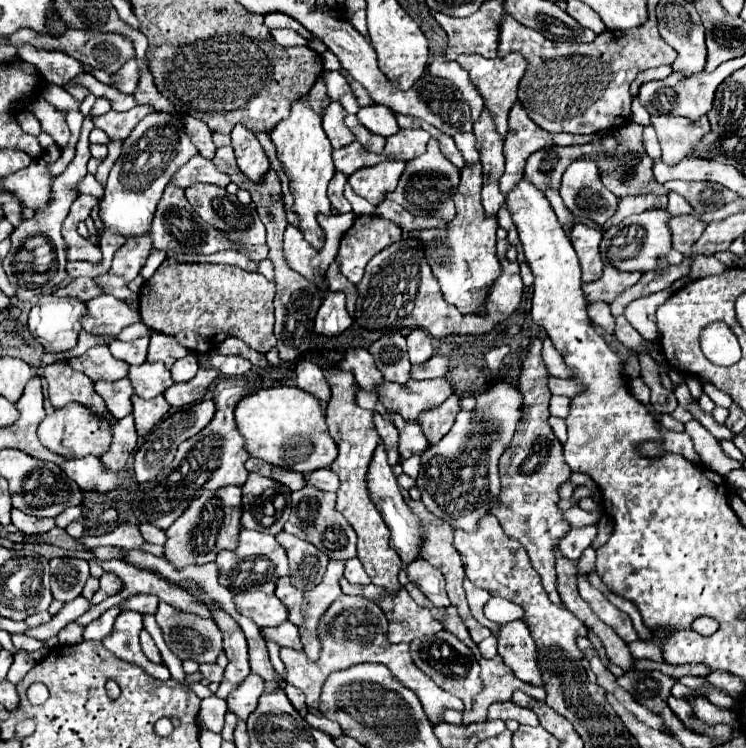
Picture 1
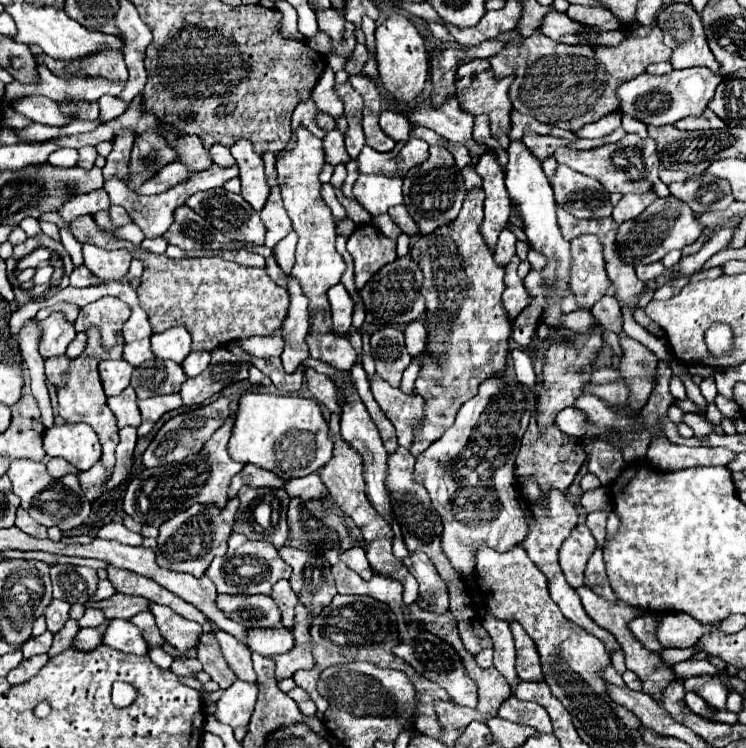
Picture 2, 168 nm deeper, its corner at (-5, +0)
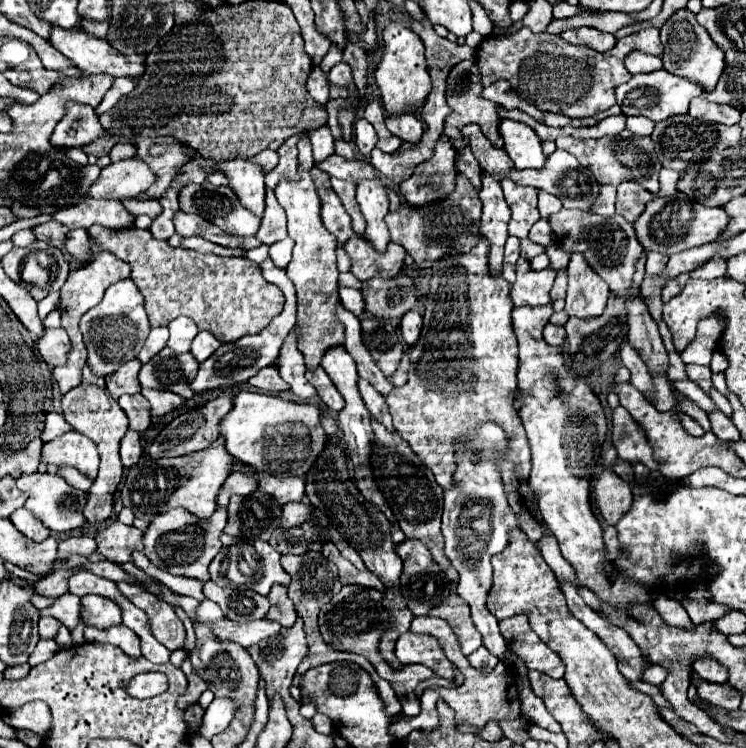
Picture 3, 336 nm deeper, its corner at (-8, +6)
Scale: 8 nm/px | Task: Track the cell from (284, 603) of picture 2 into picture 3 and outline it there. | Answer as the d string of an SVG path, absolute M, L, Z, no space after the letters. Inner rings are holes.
M274 585L268 593L268 601L270 601L270 611L266 613L264 619L268 621L276 621L280 623L282 627L292 627L294 621L296 621L296 611L294 611L294 605L292 601L288 599L286 595L286 587L282 585Z

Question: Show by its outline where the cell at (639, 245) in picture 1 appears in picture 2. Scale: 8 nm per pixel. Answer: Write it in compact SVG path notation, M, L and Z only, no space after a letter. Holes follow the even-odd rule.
M665 197L653 201L637 219L629 219L619 225L615 245L617 253L623 259L623 263L637 265L637 263L655 263L665 257L665 253L673 249L683 249L685 245L693 243L701 235L701 225L697 223L697 217L693 211L677 197Z

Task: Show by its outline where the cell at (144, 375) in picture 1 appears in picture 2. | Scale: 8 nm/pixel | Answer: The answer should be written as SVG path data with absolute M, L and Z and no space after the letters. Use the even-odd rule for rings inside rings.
M151 359L133 371L131 385L137 391L137 397L145 399L145 397L153 397L153 395L177 393L185 379L187 377L185 377L181 365Z

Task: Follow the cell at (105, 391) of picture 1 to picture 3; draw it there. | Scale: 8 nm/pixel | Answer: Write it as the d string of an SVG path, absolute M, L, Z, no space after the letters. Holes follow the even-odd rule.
M136 393L136 395L124 395L118 399L120 407L124 409L124 413L128 415L130 419L130 429L132 431L146 431L150 427L150 421L152 421L152 415L150 415L150 405L148 401Z

